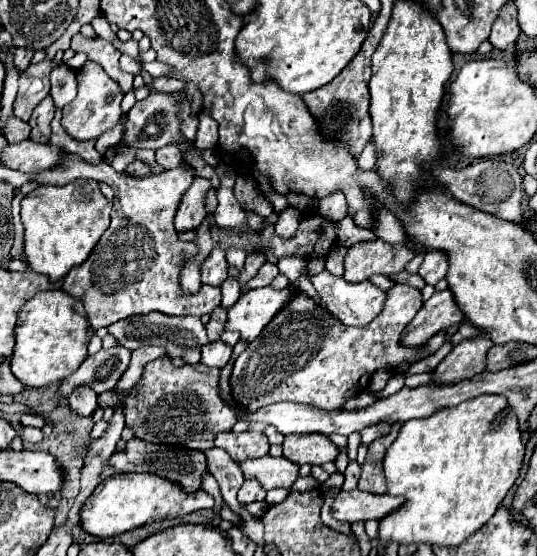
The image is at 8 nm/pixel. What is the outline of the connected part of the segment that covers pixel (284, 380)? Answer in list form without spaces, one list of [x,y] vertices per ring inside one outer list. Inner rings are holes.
[[[394,284],[388,290],[388,298],[384,304],[384,310],[374,318],[370,324],[362,328],[344,326],[340,320],[336,320],[326,308],[318,306],[312,298],[308,298],[304,292],[290,300],[290,304],[264,328],[264,332],[248,344],[248,348],[236,358],[236,364],[232,366],[230,374],[230,390],[234,404],[244,410],[258,410],[272,402],[300,402],[308,404],[320,410],[336,410],[342,408],[342,404],[362,394],[368,388],[372,372],[378,368],[390,364],[396,368],[402,360],[416,360],[422,352],[422,348],[404,348],[400,344],[400,332],[406,328],[406,324],[414,318],[414,314],[422,306],[422,294],[420,290],[408,286],[408,284]]]

